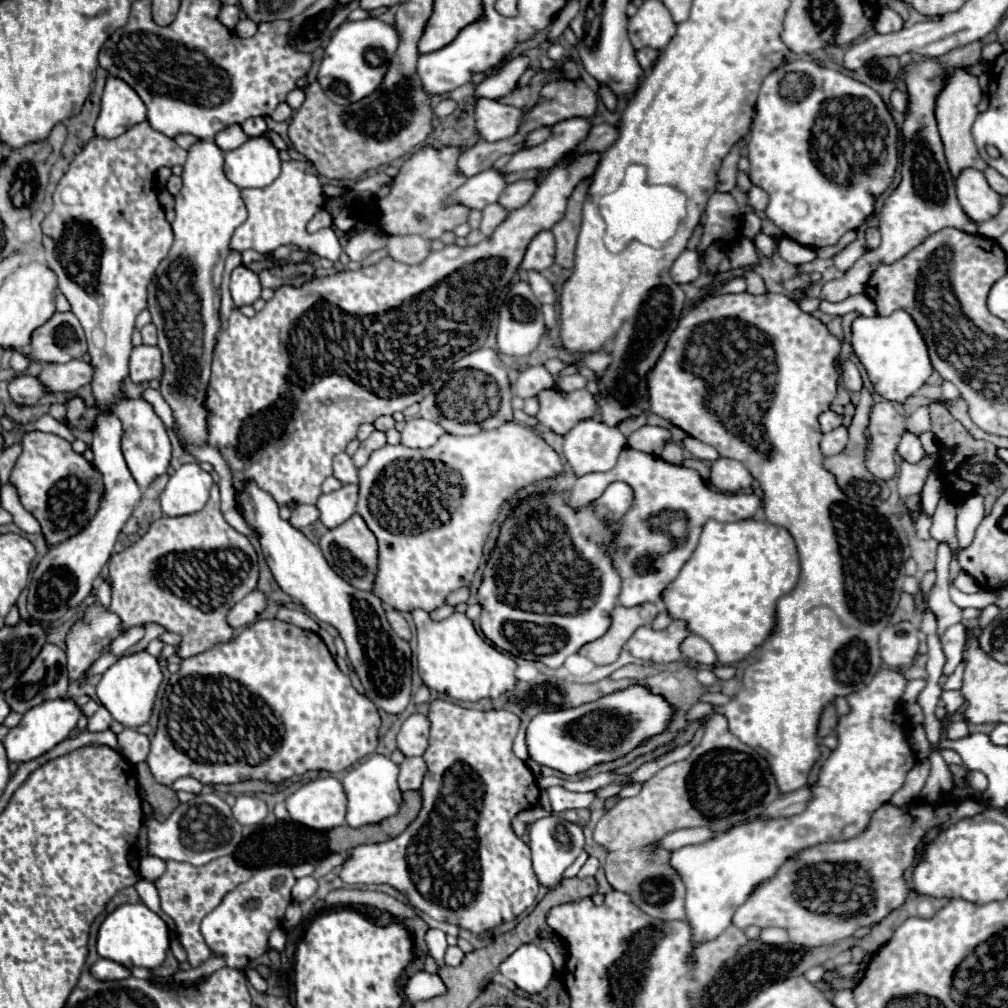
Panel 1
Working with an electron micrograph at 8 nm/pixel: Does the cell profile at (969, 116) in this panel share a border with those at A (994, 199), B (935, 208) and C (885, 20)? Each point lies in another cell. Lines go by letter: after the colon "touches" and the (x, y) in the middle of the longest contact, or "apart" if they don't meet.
A: touches (969, 167)
B: touches (938, 128)
C: apart

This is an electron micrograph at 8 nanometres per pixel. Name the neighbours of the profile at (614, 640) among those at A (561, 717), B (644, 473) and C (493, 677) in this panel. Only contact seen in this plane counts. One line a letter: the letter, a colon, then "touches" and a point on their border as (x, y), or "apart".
A: apart
B: touches (638, 604)
C: apart

